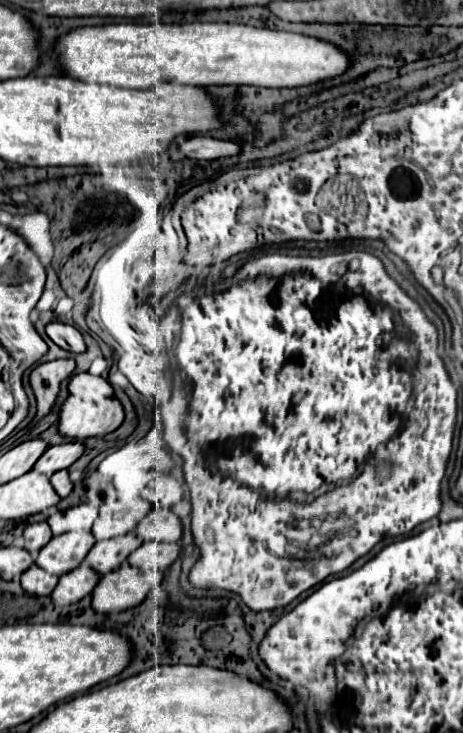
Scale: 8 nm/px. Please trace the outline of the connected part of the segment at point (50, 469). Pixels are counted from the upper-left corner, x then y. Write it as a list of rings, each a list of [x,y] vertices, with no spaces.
[[[69,441],[69,443],[53,445],[39,457],[39,461],[35,463],[33,469],[37,473],[51,477],[55,471],[71,467],[83,455],[83,451],[85,451],[83,441]]]

